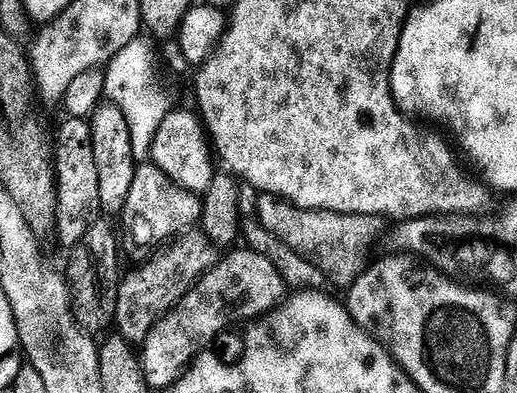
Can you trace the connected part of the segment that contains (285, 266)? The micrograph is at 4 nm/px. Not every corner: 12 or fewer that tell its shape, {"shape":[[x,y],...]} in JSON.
{"shape":[[259,201],[281,277],[351,287],[383,219]]}

